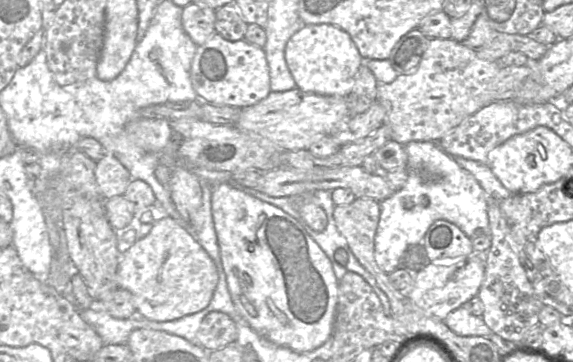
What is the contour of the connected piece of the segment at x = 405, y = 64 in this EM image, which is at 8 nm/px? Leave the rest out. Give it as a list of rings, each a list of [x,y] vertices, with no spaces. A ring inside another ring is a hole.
[[[414,29],[396,43],[388,60],[399,75],[412,74],[418,69],[429,40],[419,29]]]

